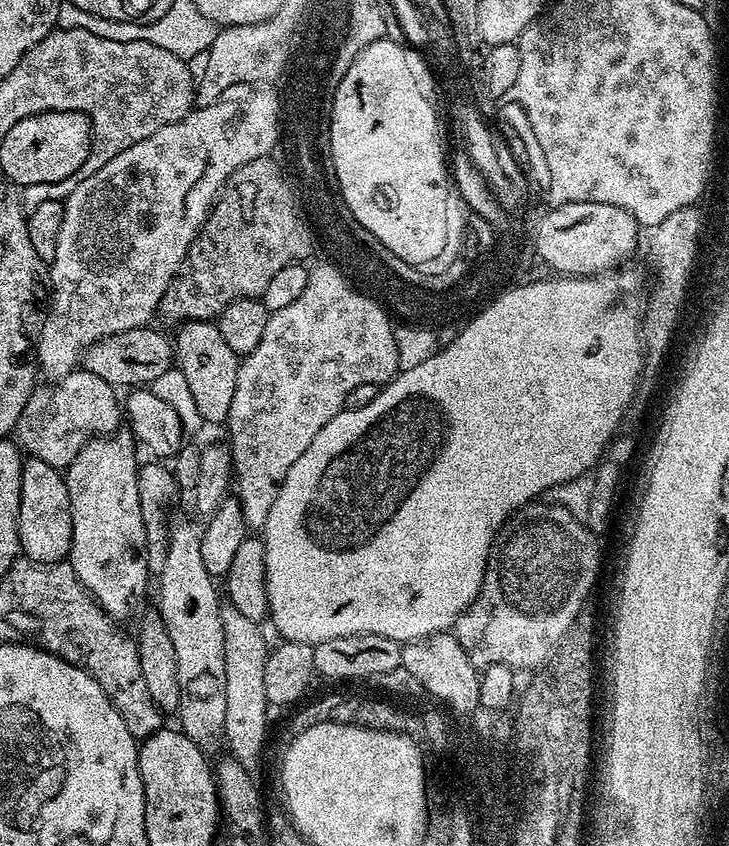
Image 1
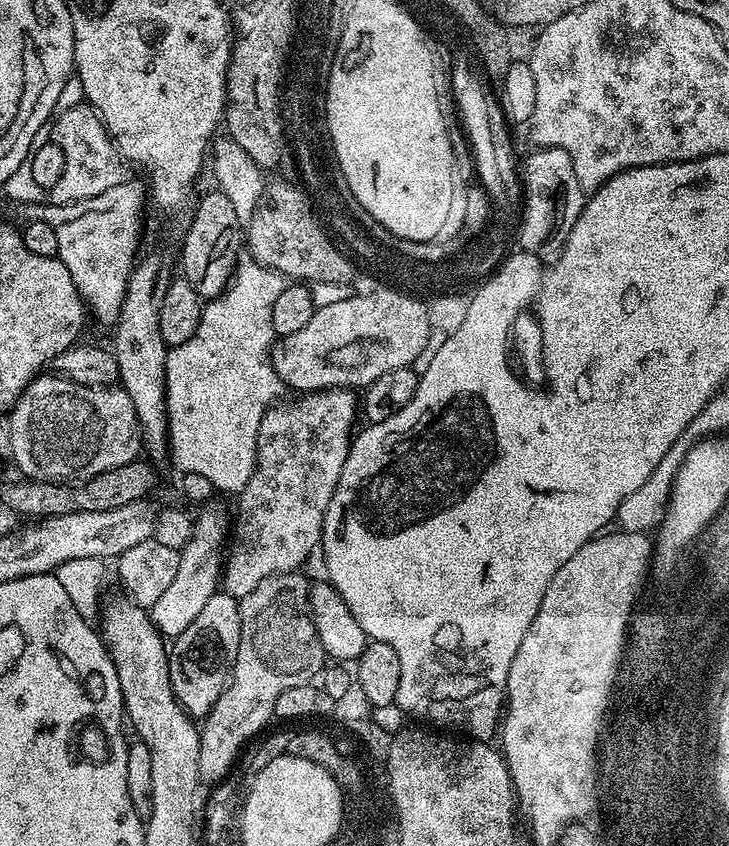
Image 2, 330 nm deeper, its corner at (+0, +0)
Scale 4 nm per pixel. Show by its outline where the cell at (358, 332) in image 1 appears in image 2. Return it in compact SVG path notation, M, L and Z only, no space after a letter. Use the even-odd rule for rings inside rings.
M325 388L323 392L305 392L295 397L293 404L277 403L269 408L268 413L262 418L260 423L260 433L258 434L258 442L256 443L256 472L250 478L250 482L246 482L246 486L238 494L240 500L240 513L234 516L234 536L244 543L244 548L248 552L232 552L227 553L226 563L222 568L222 588L223 591L231 594L234 599L243 601L245 598L251 597L252 593L259 589L263 580L270 580L278 576L284 575L286 572L297 571L301 566L300 563L311 554L317 551L318 545L322 540L324 530L324 515L330 506L330 498L334 498L334 490L338 486L338 478L342 474L342 466L348 457L348 447L352 445L354 439L354 431L352 432L352 423L358 418L358 396L355 391L346 388Z

